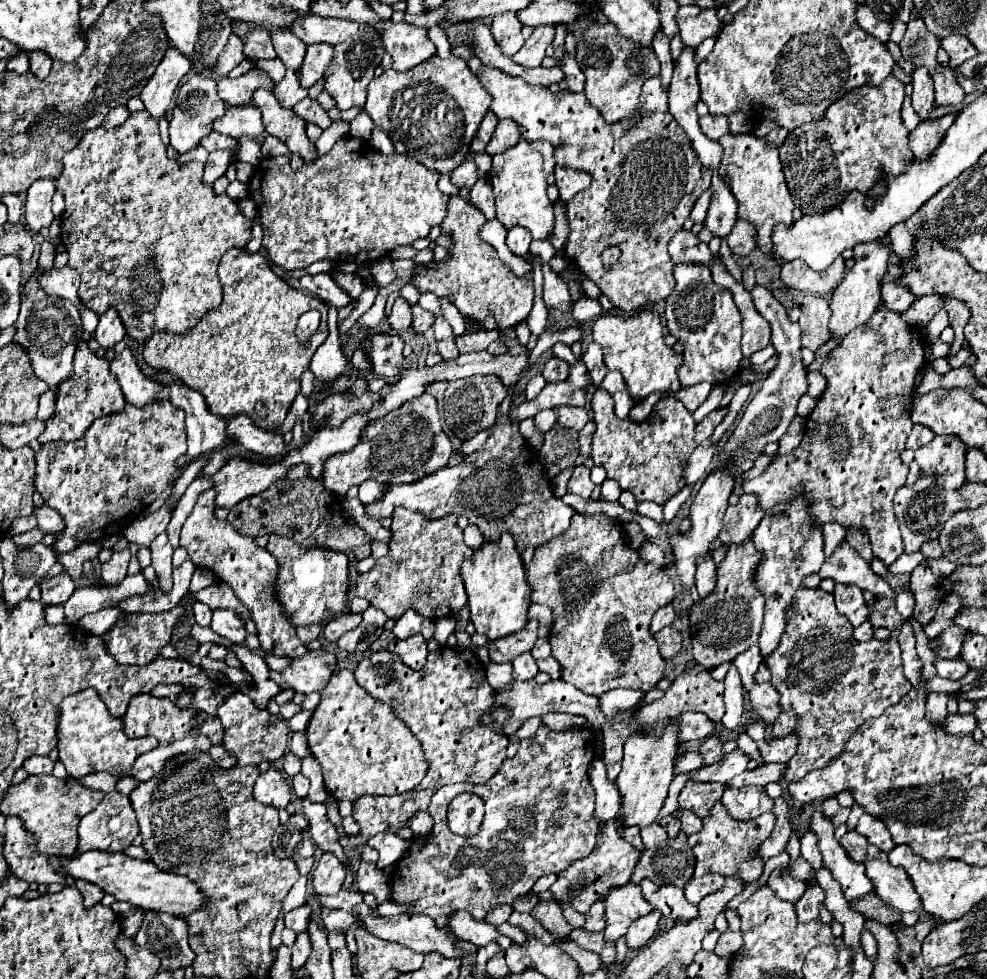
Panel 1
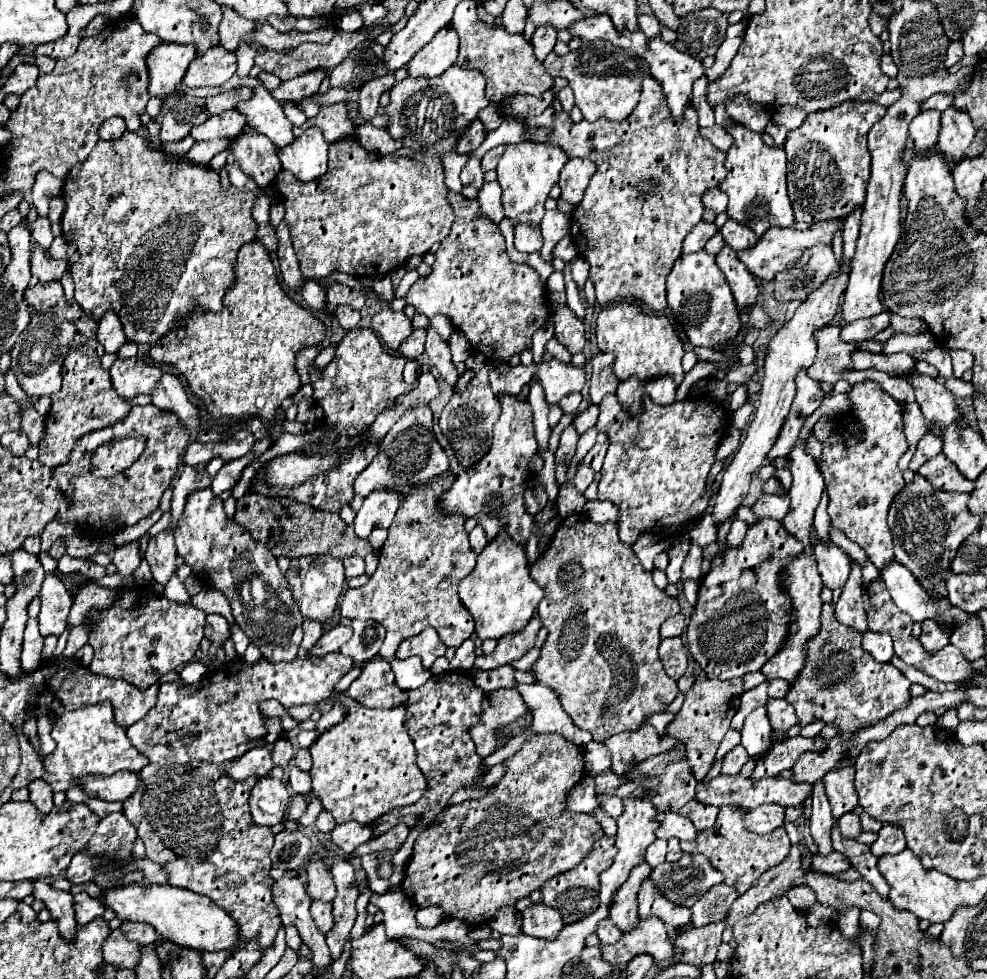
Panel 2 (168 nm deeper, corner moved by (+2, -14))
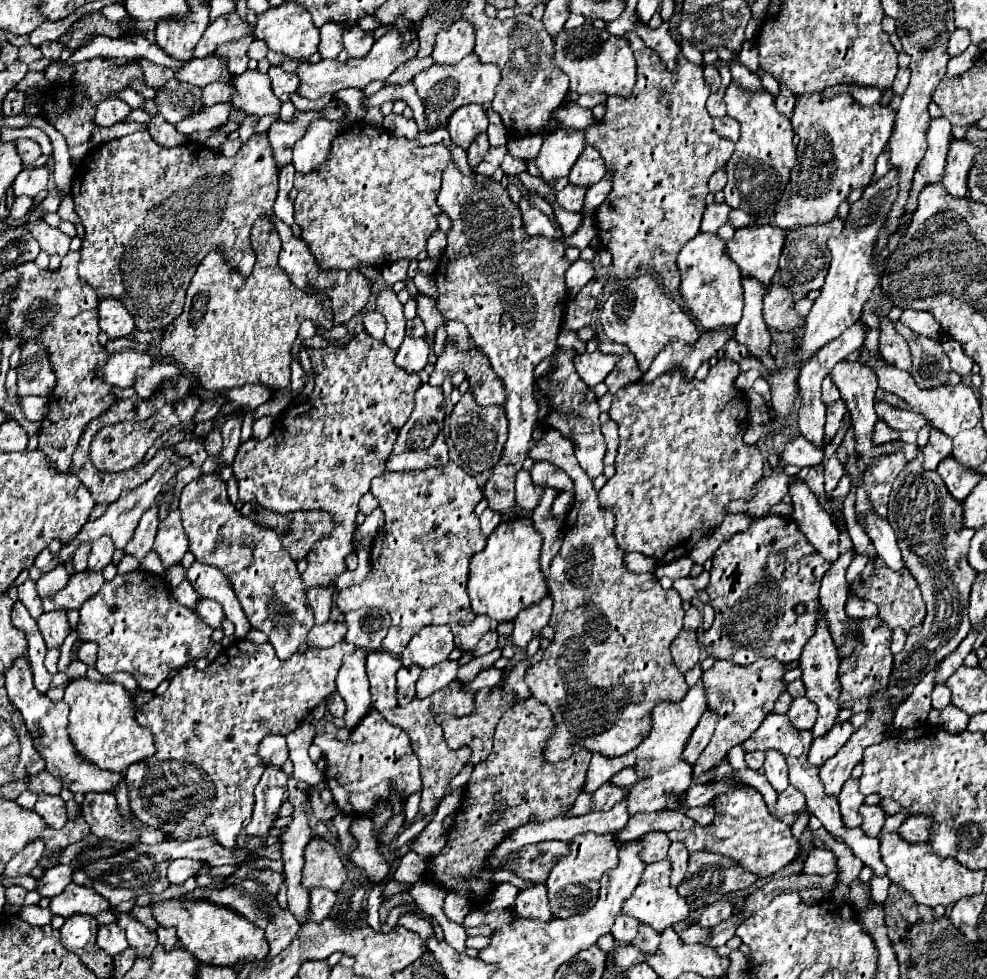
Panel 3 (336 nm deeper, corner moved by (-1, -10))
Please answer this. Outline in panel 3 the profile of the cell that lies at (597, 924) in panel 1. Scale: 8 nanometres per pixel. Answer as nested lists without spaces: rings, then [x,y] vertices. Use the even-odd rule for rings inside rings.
[[[620,914],[620,916],[616,916],[616,922],[614,922],[614,926],[612,926],[612,936],[614,936],[616,940],[620,940],[620,942],[632,942],[634,936],[636,936],[638,924],[640,924],[640,922],[632,920],[630,916]]]

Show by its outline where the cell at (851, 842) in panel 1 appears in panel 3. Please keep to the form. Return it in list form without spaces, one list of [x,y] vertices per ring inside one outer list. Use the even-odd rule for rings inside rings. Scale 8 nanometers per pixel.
[[[814,848],[808,854],[808,860],[806,860],[802,872],[806,872],[806,874],[822,874],[822,876],[830,874],[830,872],[836,872],[836,856],[830,850]]]

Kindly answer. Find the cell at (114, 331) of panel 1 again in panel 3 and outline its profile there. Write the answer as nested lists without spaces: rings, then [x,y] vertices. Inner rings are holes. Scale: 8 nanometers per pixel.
[[[116,298],[100,300],[100,330],[110,338],[130,336],[134,332],[134,320],[128,310]]]

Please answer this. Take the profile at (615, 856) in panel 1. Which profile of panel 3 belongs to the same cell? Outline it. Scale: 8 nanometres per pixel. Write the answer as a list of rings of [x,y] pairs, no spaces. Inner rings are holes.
[[[586,832],[576,836],[570,844],[572,844],[572,854],[568,856],[568,860],[560,860],[560,864],[554,866],[546,880],[548,900],[554,918],[570,918],[576,914],[584,914],[588,908],[592,908],[592,904],[596,904],[598,900],[600,876],[610,868],[616,868],[618,864],[616,840],[612,840],[612,834]]]

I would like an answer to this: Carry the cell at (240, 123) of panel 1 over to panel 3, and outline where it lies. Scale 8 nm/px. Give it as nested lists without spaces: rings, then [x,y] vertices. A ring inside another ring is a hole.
[[[216,104],[210,108],[202,108],[200,112],[188,116],[188,120],[182,120],[176,124],[176,130],[182,134],[192,134],[196,130],[214,130],[230,120],[230,104]]]

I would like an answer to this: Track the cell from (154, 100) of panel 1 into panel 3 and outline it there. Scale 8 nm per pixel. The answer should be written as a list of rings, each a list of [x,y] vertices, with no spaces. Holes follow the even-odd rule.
[[[196,8],[188,24],[158,24],[156,44],[174,60],[186,64],[192,58],[194,46],[202,38],[208,24],[208,8]]]

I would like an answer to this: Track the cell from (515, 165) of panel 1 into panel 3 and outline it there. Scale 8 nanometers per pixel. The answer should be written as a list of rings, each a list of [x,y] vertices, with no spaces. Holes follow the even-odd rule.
[[[560,128],[544,140],[538,156],[532,162],[538,166],[542,180],[552,184],[554,180],[568,176],[584,146],[586,144],[584,136],[580,136],[580,130]]]

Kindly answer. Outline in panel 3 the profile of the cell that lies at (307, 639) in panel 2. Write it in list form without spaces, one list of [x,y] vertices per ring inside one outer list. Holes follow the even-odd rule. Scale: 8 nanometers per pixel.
[[[312,588],[312,592],[308,592],[308,604],[314,612],[316,624],[324,624],[330,618],[332,596],[334,596],[332,588]]]

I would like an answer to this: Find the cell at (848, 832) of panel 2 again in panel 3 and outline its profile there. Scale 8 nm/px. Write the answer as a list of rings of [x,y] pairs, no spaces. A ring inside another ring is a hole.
[[[862,806],[860,816],[862,816],[860,828],[864,830],[866,836],[876,836],[884,824],[884,818],[886,818],[886,814],[882,812],[880,806]]]

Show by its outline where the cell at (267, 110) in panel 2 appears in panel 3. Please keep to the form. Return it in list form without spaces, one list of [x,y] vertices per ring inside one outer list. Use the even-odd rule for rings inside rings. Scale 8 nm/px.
[[[246,70],[240,76],[232,78],[236,92],[232,94],[232,106],[252,114],[252,116],[266,116],[280,112],[280,100],[274,96],[270,88],[270,80],[266,74],[258,70]]]

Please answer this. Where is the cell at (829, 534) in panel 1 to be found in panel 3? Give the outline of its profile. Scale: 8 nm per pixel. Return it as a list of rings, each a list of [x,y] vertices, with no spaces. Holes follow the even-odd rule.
[[[832,456],[828,462],[826,462],[826,466],[824,466],[824,490],[826,490],[826,494],[830,494],[836,486],[838,486],[838,480],[840,480],[840,476],[842,476],[842,472],[844,472],[844,468],[842,468],[842,462],[836,458],[836,456]]]

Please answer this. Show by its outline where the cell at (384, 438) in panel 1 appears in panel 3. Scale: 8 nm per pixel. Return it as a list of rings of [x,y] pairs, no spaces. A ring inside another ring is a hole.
[[[422,384],[416,392],[414,392],[414,412],[410,414],[408,422],[402,426],[402,430],[398,432],[398,438],[394,442],[394,450],[390,452],[388,460],[386,460],[386,470],[394,470],[394,472],[414,472],[414,470],[422,470],[422,468],[442,468],[448,464],[448,446],[444,442],[444,396],[442,396],[442,388],[430,386],[430,384]]]

